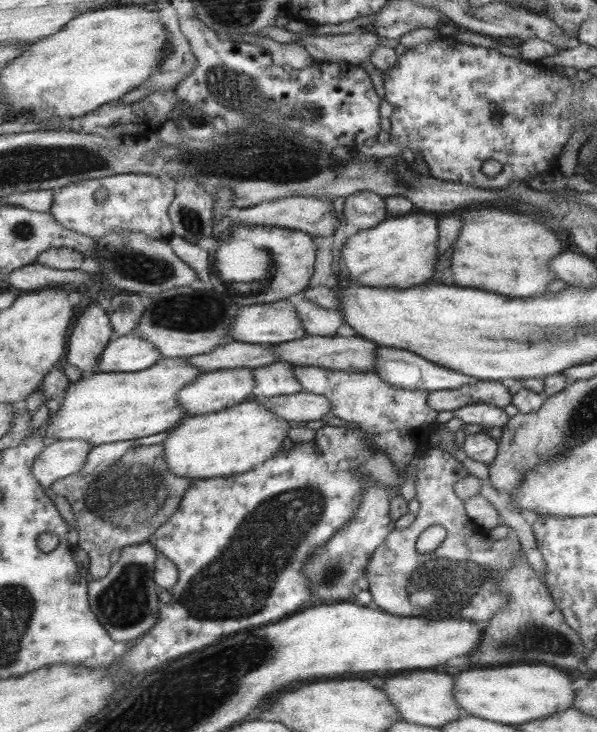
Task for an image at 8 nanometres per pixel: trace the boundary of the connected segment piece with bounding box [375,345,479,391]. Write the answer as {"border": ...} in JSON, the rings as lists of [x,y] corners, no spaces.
{"border":[[[381,346],[381,352],[378,353],[378,368],[375,370],[386,382],[391,382],[394,386],[400,386],[408,390],[446,390],[460,388],[468,383],[478,381],[478,378],[456,372],[432,362],[432,360],[418,354],[412,350],[399,349],[390,346]]]}

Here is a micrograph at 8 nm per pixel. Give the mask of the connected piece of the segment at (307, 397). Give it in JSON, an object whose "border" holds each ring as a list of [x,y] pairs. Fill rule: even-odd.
{"border":[[[302,391],[293,395],[282,395],[263,400],[273,414],[288,421],[321,421],[324,416],[333,413],[333,403],[326,396]]]}

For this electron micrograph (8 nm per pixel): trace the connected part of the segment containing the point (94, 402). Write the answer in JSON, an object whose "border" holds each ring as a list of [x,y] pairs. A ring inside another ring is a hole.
{"border":[[[162,357],[161,361],[158,362],[156,366],[149,368],[148,370],[142,370],[142,372],[96,372],[90,375],[84,375],[79,381],[73,382],[68,389],[68,394],[64,398],[63,407],[53,416],[52,420],[49,422],[46,433],[52,439],[63,440],[63,439],[77,439],[86,440],[88,442],[94,442],[95,446],[100,446],[104,444],[110,444],[120,442],[120,441],[138,441],[139,439],[145,438],[146,436],[155,436],[156,434],[161,434],[162,432],[172,432],[177,429],[178,426],[183,424],[183,421],[189,417],[189,413],[185,410],[185,407],[181,406],[180,396],[182,391],[186,386],[194,383],[198,380],[198,377],[202,376],[204,370],[194,366],[188,357],[178,357],[178,358],[166,358]]]}

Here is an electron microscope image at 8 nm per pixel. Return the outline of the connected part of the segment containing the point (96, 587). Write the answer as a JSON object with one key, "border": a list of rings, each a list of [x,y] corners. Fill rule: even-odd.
{"border":[[[151,540],[144,544],[126,546],[122,549],[121,559],[113,565],[106,578],[90,582],[90,596],[93,609],[98,618],[105,623],[106,628],[118,642],[139,640],[161,620],[160,600],[161,586],[156,580],[156,569],[160,550]]]}

